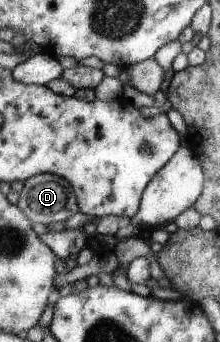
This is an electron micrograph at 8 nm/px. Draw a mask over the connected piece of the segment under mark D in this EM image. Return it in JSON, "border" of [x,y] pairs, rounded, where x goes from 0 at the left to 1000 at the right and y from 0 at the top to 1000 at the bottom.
{"border":[[[177,506],[109,532],[82,605],[150,649],[259,655],[359,617],[355,585],[300,520]]]}

